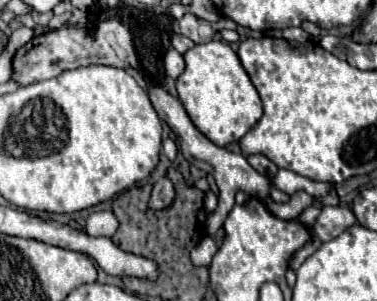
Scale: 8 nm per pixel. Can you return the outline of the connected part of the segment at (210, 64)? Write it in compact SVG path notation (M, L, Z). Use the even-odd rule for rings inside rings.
M207 41L183 53L185 71L177 77L177 95L193 125L213 143L225 147L237 143L263 113L261 99L243 69L237 53L225 41Z

